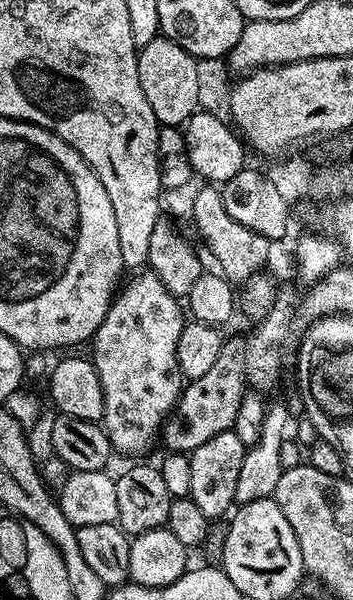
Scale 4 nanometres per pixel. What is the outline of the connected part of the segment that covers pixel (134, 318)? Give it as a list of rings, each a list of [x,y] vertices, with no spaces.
[[[142,272],[131,278],[134,279],[130,283],[127,281],[110,303],[110,311],[94,334],[92,361],[100,376],[100,388],[104,398],[101,425],[110,438],[111,447],[117,453],[119,450],[122,454],[142,454],[153,444],[162,421],[169,416],[170,409],[177,404],[178,397],[182,394],[184,378],[180,373],[177,344],[184,327],[184,306],[183,303],[182,306],[178,303],[181,301],[162,283],[157,274]]]

